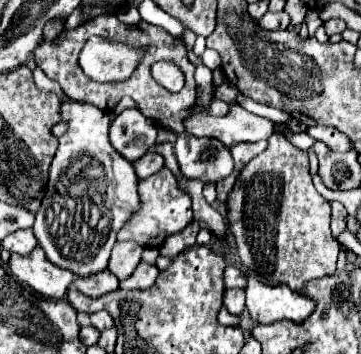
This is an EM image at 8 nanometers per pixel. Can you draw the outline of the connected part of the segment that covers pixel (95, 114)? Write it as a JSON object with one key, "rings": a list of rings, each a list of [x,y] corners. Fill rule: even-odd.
{"rings":[[[67,100],[67,102],[61,102],[59,114],[61,114],[61,122],[67,124],[67,130],[59,138],[59,148],[51,162],[47,192],[37,212],[33,232],[39,246],[45,250],[45,256],[49,262],[57,264],[59,268],[71,270],[75,276],[91,276],[107,268],[109,254],[115,244],[115,234],[125,224],[125,220],[129,220],[131,214],[139,208],[139,196],[137,196],[139,180],[133,170],[133,164],[125,160],[109,142],[107,132],[109,132],[111,118],[107,112],[87,102]]]}

